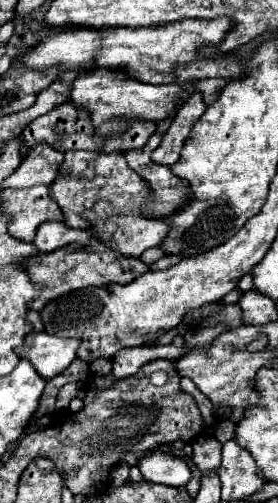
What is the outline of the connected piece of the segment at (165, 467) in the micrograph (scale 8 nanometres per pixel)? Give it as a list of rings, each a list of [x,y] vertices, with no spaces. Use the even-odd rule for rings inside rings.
[[[153,450],[139,458],[137,468],[141,470],[147,482],[165,484],[165,486],[185,486],[191,480],[191,468],[187,462],[173,452]]]

